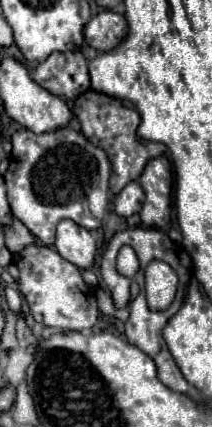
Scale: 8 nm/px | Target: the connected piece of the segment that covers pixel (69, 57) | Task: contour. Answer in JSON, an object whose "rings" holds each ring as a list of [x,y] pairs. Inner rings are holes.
{"rings":[[[53,52],[35,68],[33,80],[55,96],[75,100],[89,90],[87,60],[81,52]]]}

